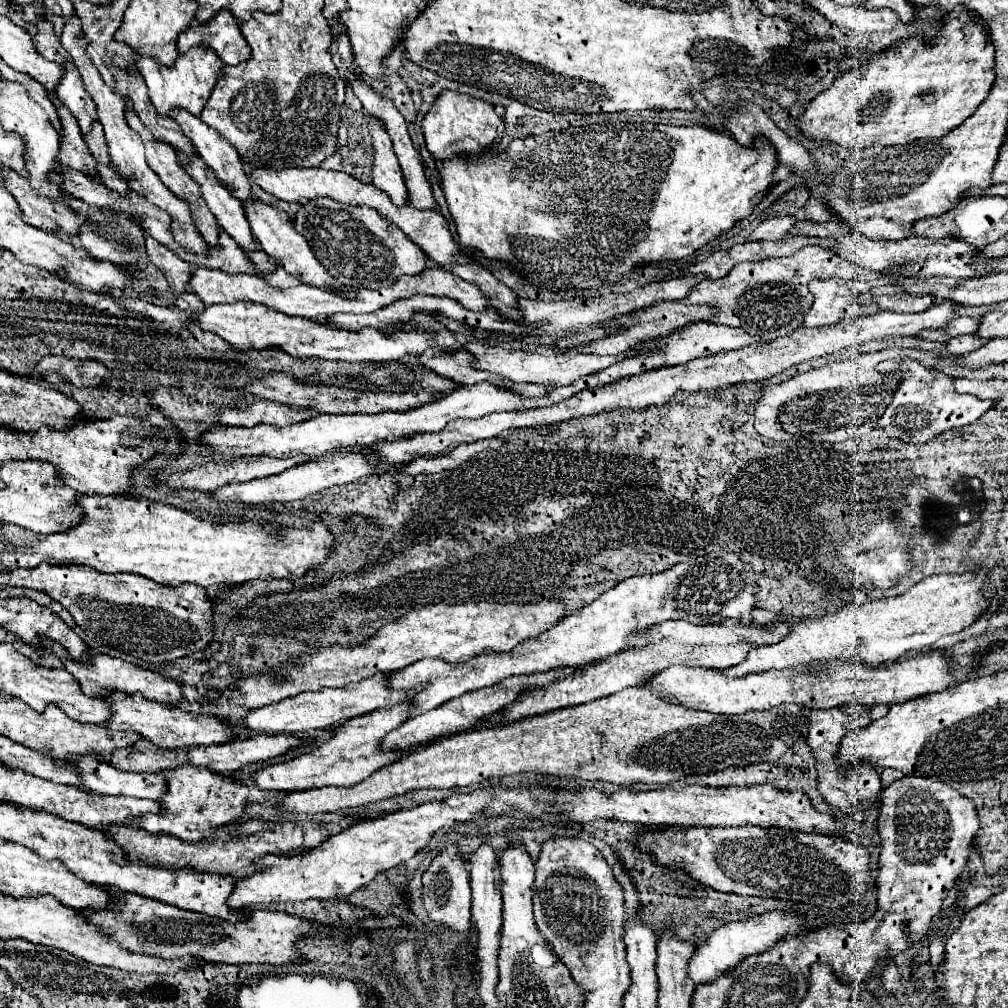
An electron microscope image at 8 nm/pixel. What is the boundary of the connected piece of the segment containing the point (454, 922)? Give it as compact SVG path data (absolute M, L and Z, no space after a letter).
M447 845L447 849L433 859L429 871L423 873L423 901L431 921L443 923L459 933L471 931L469 871L467 871L467 863L459 857L455 845Z

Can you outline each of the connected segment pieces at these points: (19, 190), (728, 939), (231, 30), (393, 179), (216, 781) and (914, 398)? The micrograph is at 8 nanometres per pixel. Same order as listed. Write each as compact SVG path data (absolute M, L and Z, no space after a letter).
M3 169L3 175L5 187L19 203L25 223L43 231L67 233L67 237L79 235L79 229L83 221L87 221L87 217L81 217L81 213L71 211L61 197L59 201L47 201L47 197L39 197L39 193L31 189L29 181L25 177L19 177L13 169Z
M769 911L759 917L751 917L749 923L725 923L717 931L713 931L711 937L705 939L703 945L699 945L689 961L689 977L693 983L707 983L715 981L725 971L739 965L745 957L761 953L769 947L773 947L777 941L785 937L793 937L803 929L803 917L799 913L781 913L781 911Z
M219 11L207 23L193 23L189 29L179 33L177 49L179 53L187 53L193 45L207 45L219 53L219 59L225 65L239 65L247 61L251 49L247 41L241 37L239 23L229 11Z
M369 117L369 129L375 145L375 161L373 161L373 185L385 191L395 205L405 205L405 185L403 185L403 173L399 169L399 161L393 153L391 139L383 125Z
M177 767L165 771L167 779L167 793L159 801L165 811L161 813L147 813L135 819L137 827L143 827L151 833L167 833L183 841L203 841L215 837L215 829L229 825L245 815L249 789L245 783L229 779L227 775L219 775L207 767Z
M903 361L895 369L903 375L903 383L895 391L893 401L901 401L901 405L925 405L925 411L929 411L929 423L941 423L941 431L963 427L985 415L989 409L995 407L995 401L991 399L979 399L975 395L957 393L953 389L953 379L937 369L923 367L919 361Z

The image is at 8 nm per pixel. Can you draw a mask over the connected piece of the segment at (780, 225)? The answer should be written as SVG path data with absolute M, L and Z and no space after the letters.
M773 217L765 219L759 223L759 227L749 235L749 241L759 241L759 239L783 239L789 229L793 227L795 217Z

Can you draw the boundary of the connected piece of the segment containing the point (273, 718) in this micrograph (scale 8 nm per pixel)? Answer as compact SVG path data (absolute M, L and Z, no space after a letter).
M377 673L371 679L363 679L361 683L351 683L341 689L321 689L317 693L299 693L297 697L283 699L275 705L265 705L263 709L253 709L249 713L249 717L245 719L245 723L251 731L267 733L267 735L299 733L299 731L319 729L319 727L337 727L343 721L371 713L375 709L391 707L391 705L411 697L411 693L395 693L393 689L387 689L387 677L391 677L391 673Z

